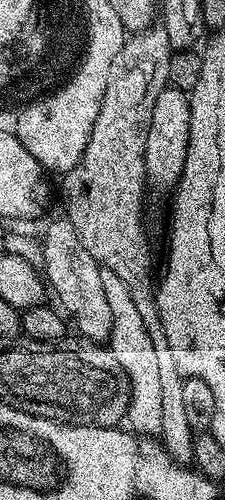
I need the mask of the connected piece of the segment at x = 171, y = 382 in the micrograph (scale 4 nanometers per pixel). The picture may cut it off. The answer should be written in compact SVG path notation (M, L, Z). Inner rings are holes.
M154 25L146 31L130 34L125 40L123 49L119 49L119 57L111 61L111 77L107 79L107 93L103 95L103 105L99 109L99 117L95 117L95 129L91 129L91 137L87 141L87 149L83 149L83 157L79 157L79 165L64 172L61 183L61 195L65 198L64 218L75 225L75 233L79 233L79 241L83 241L87 253L95 257L100 267L111 269L127 285L139 314L150 334L151 342L160 353L160 384L162 388L163 423L159 441L166 452L182 465L190 464L194 458L195 432L187 421L184 412L183 385L185 377L179 373L174 355L169 353L167 337L157 313L157 292L155 279L153 283L153 255L149 252L149 239L145 236L145 223L141 218L145 215L145 150L147 149L147 129L151 129L151 113L155 109L155 100L159 93L169 86L169 62L173 56L173 48L167 41L164 27Z

